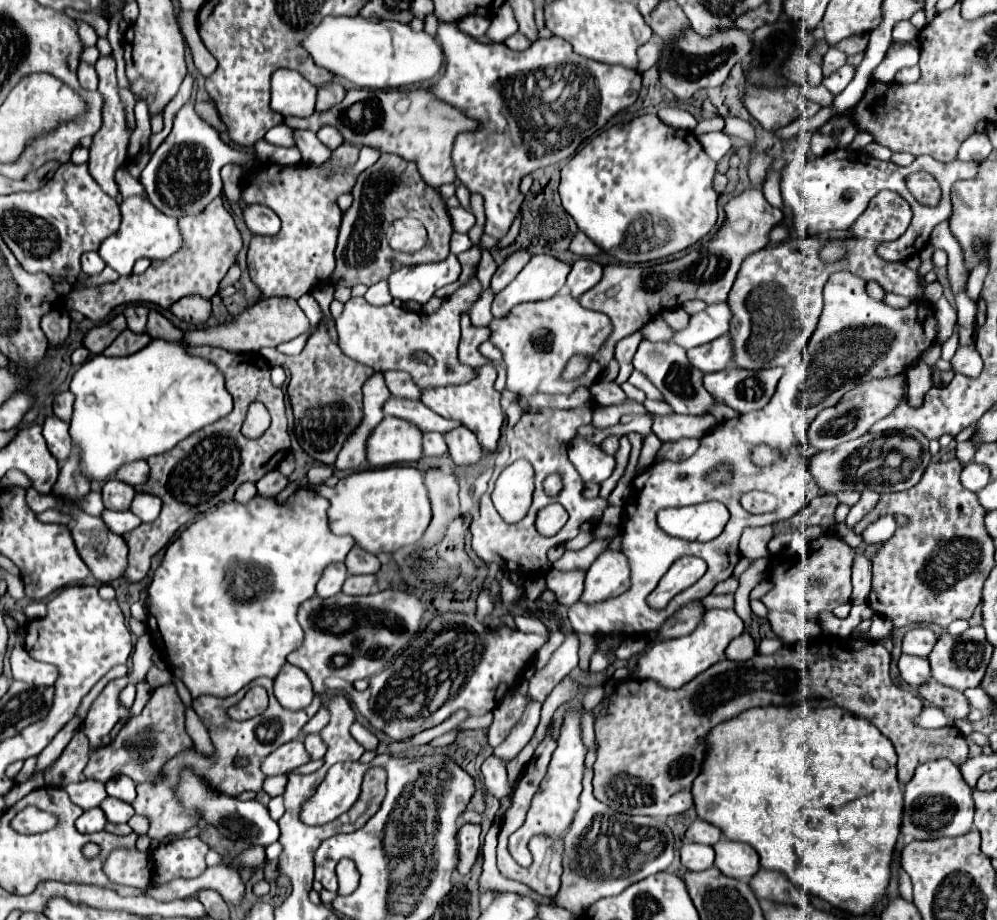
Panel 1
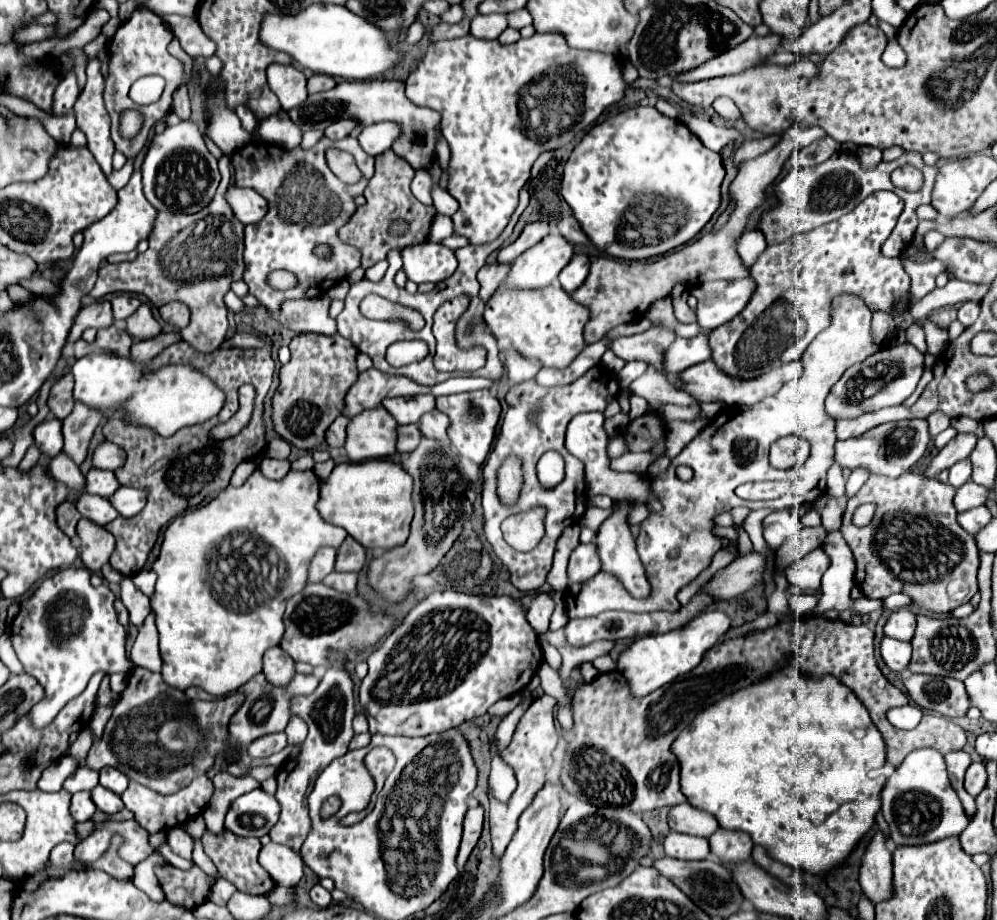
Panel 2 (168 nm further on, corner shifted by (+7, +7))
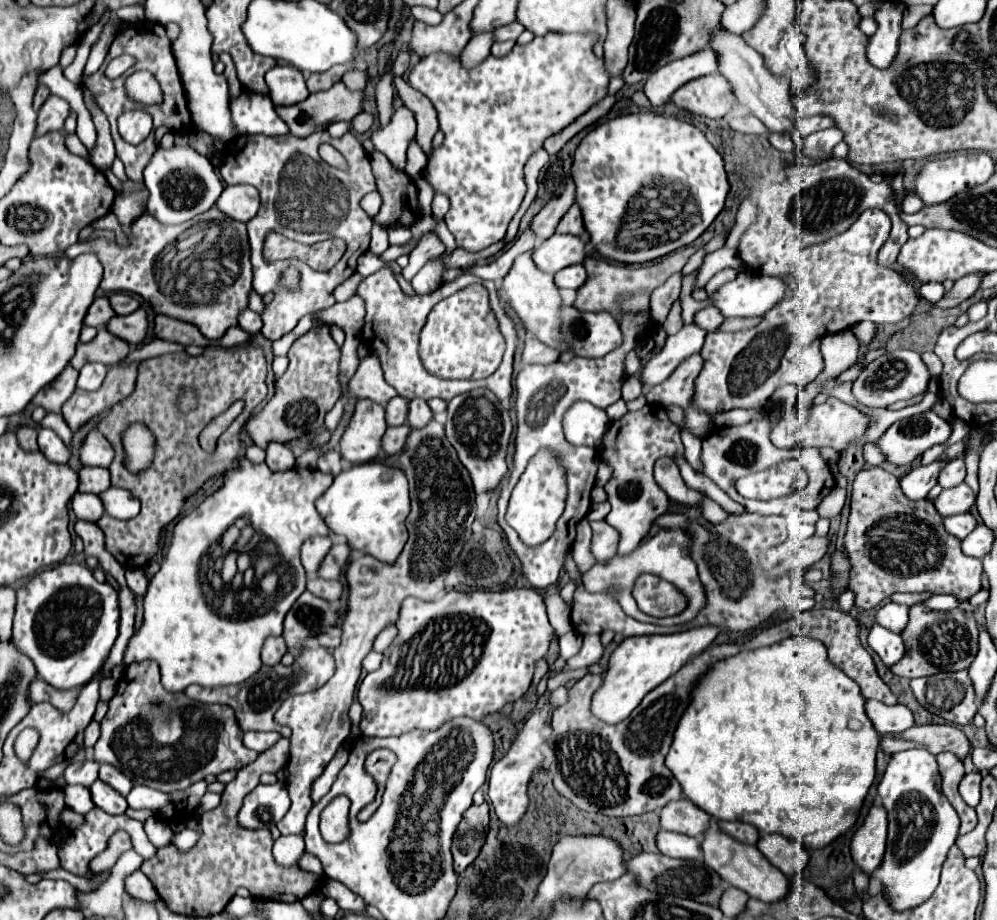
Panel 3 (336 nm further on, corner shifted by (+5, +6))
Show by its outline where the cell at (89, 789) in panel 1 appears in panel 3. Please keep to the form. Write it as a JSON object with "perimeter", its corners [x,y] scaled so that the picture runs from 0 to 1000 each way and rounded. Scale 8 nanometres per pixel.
{"perimeter":[[[85,826],[85,828],[77,828],[65,835],[65,848],[67,852],[81,852],[81,854],[91,854],[97,848],[97,839],[99,839],[99,828],[95,826]]]}

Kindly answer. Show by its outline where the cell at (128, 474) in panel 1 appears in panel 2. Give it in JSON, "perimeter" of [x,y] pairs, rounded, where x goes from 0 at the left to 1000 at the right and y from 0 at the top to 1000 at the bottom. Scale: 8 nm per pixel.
{"perimeter":[[[105,479],[101,482],[95,492],[93,492],[93,508],[97,510],[109,510],[109,512],[117,512],[119,508],[123,508],[123,503],[127,501],[127,495],[123,488],[119,488],[117,484]]]}

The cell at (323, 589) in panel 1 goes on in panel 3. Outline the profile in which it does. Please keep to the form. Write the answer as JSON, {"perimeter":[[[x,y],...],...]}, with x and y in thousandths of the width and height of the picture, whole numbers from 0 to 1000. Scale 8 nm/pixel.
{"perimeter":[[[314,583],[314,585],[306,587],[306,591],[302,593],[302,611],[304,611],[304,617],[308,620],[310,628],[314,628],[318,624],[318,617],[332,593],[334,593],[334,587],[330,583]]]}

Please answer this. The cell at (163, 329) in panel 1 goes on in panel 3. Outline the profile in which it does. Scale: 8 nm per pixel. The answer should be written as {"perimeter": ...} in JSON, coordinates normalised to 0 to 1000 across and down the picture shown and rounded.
{"perimeter":[[[139,335],[127,343],[113,343],[105,357],[129,374],[139,374],[147,363],[147,341],[143,335]]]}

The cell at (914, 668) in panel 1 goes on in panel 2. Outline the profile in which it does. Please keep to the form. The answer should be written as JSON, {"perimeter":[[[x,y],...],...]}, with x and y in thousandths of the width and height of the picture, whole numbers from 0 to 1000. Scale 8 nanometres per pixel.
{"perimeter":[[[886,692],[884,714],[894,729],[904,732],[914,721],[914,699],[906,699],[906,697],[900,697],[900,695],[894,695],[894,692]]]}

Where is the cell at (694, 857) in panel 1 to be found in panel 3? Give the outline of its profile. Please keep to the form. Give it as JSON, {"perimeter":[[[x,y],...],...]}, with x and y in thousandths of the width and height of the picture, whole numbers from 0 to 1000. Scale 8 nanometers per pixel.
{"perimeter":[[[671,902],[659,904],[657,917],[659,917],[663,928],[673,930],[673,933],[691,935],[691,933],[699,933],[703,928],[703,917],[699,911],[679,907],[679,904],[671,904]]]}

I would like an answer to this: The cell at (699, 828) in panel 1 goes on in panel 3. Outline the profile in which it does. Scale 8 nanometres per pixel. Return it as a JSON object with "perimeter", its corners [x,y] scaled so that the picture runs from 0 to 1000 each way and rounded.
{"perimeter":[[[675,870],[663,878],[663,900],[703,911],[711,900],[711,887],[691,870]]]}

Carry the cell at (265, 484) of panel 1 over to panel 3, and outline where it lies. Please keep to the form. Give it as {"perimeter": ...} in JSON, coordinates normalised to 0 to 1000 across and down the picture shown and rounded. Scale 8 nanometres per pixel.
{"perimeter":[[[272,480],[268,485],[268,498],[266,498],[266,504],[272,509],[272,511],[278,511],[278,513],[286,513],[290,509],[296,507],[296,496],[294,491],[282,483],[282,480]]]}

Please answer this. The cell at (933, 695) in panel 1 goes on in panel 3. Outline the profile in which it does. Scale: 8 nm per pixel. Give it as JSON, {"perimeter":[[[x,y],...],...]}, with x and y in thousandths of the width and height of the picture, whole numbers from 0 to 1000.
{"perimeter":[[[970,728],[916,737],[914,748],[926,770],[948,780],[952,787],[972,787],[980,774],[978,748]]]}

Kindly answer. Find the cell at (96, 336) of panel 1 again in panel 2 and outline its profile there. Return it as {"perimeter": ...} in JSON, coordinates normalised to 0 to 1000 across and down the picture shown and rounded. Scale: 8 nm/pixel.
{"perimeter":[[[99,327],[99,329],[93,329],[89,334],[83,334],[77,345],[75,345],[75,351],[69,360],[69,366],[67,366],[67,375],[73,375],[85,358],[93,355],[93,358],[101,358],[101,355],[109,355],[113,353],[113,338],[111,338],[111,329],[109,327]]]}

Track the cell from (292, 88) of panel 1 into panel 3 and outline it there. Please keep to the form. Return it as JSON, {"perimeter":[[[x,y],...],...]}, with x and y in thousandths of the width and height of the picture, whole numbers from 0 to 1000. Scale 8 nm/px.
{"perimeter":[[[278,70],[272,74],[266,80],[266,89],[270,96],[270,107],[278,115],[292,115],[310,104],[304,78],[290,70]]]}

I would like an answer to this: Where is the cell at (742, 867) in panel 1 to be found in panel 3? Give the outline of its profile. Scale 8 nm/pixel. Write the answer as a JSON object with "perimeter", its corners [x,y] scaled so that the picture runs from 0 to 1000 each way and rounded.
{"perimeter":[[[721,893],[723,902],[729,904],[731,909],[743,913],[745,917],[759,917],[761,913],[761,902],[755,896],[747,896],[747,893]]]}

